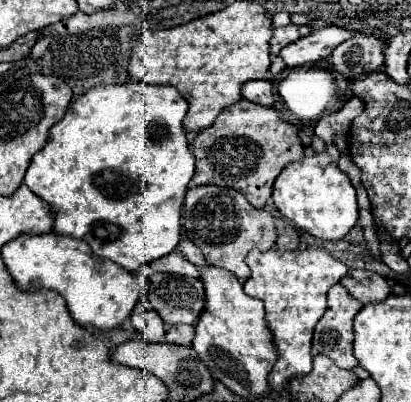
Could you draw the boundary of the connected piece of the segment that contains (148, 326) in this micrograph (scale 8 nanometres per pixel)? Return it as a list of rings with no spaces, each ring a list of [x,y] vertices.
[[[153,310],[133,312],[131,320],[133,320],[133,326],[137,328],[137,332],[141,334],[143,340],[147,340],[147,342],[163,342],[165,322],[161,322],[157,312],[153,312]]]

